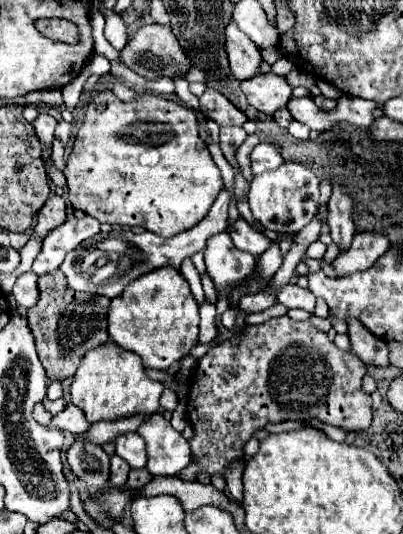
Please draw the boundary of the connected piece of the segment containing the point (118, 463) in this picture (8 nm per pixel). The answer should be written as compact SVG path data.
M118 455L110 457L110 483L114 487L124 487L128 481L128 463L124 463L124 459L120 459Z

